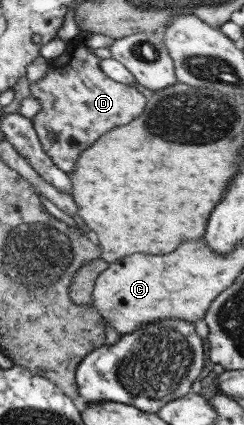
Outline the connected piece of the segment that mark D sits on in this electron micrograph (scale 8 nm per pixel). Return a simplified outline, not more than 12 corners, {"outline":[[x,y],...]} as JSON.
{"outline":[[79,42],[30,83],[31,122],[68,174],[101,134],[129,124],[147,95],[109,78]]}

